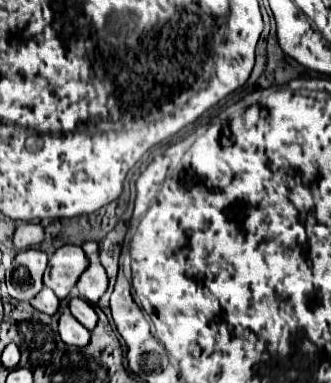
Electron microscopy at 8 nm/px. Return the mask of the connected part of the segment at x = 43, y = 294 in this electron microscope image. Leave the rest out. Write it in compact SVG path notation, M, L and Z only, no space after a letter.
M43 288L33 300L31 300L31 306L37 308L39 312L45 312L45 314L55 314L59 310L59 298L55 296L53 290L49 288Z

